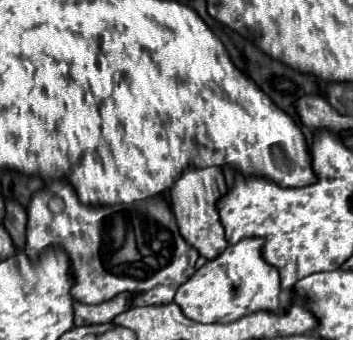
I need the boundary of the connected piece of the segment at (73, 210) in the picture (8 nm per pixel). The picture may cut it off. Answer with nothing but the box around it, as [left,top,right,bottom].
[25,181,199,305]

